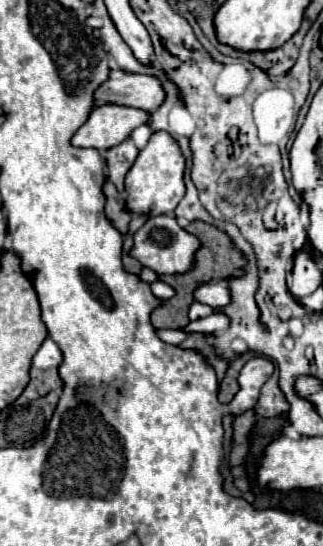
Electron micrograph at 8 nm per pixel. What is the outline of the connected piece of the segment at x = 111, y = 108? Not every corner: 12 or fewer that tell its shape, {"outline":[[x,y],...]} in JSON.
{"outline":[[106,103],[72,137],[110,149],[150,121],[136,107]]}

